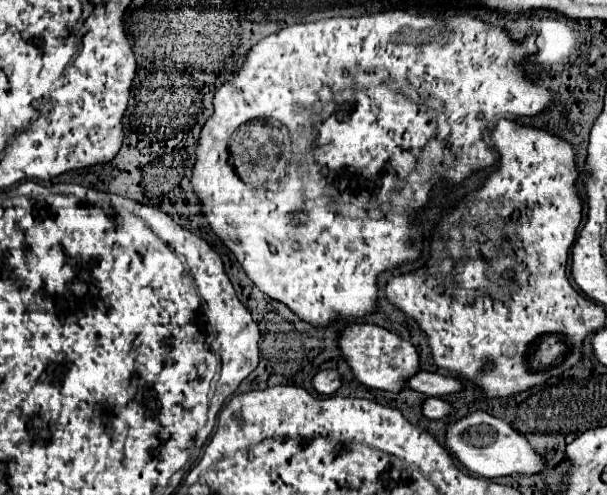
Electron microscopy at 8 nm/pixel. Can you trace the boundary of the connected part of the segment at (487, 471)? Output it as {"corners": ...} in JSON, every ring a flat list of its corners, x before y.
{"corners":[[472,412,470,416,454,422,446,434,446,446,458,462,480,478,500,478,508,474,542,474,548,470,548,460,538,454,532,444,518,434,510,424,486,412]]}

